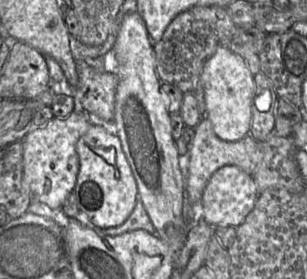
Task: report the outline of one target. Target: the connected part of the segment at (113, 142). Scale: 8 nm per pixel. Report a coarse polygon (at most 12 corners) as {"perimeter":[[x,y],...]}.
{"perimeter":[[91,124],[73,194],[98,228],[122,225],[138,188],[119,137]]}

